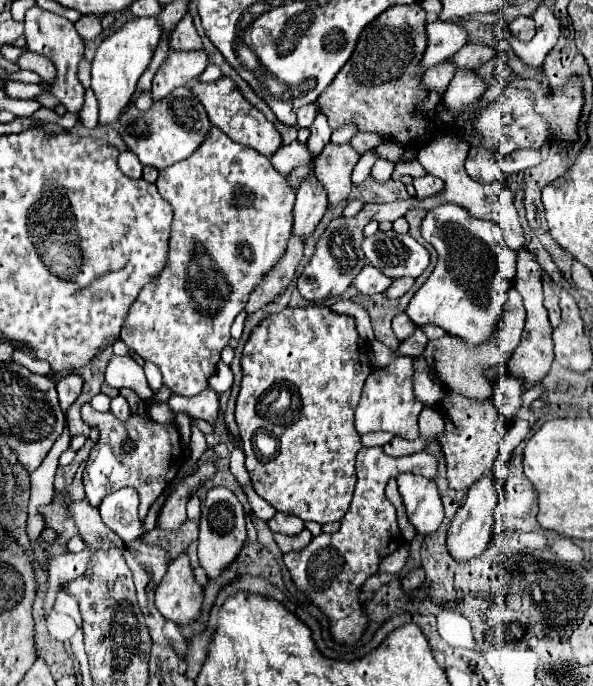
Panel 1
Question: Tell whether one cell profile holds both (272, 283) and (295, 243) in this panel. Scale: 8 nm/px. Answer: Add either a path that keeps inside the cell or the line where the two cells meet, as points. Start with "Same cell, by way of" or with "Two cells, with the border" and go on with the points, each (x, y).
Same cell, by way of (286, 263)

